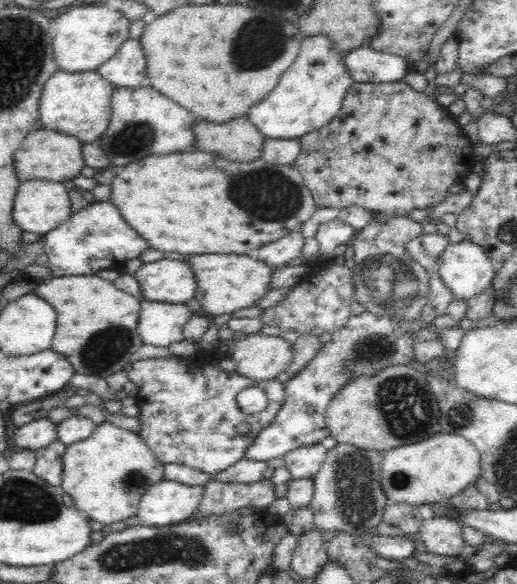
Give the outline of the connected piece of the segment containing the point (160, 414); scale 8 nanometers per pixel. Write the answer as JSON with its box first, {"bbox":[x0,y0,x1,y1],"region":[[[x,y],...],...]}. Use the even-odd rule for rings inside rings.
{"bbox":[128,349,285,475],"region":[[[213,349],[195,352],[190,358],[197,360],[195,367],[181,364],[175,356],[131,363],[128,379],[139,386],[135,396],[140,407],[136,415],[141,425],[138,434],[164,465],[180,464],[213,475],[245,459],[245,451],[255,441],[257,433],[271,423],[284,404],[285,386],[275,378],[257,381],[220,370],[216,366],[220,358]],[[253,386],[265,391],[268,402],[263,411],[249,415],[239,409],[236,397],[242,389]],[[241,423],[249,425],[247,434],[237,432]]]}

